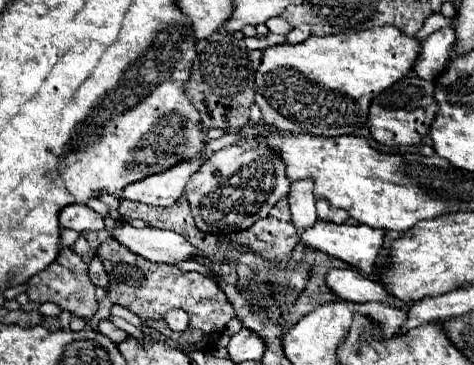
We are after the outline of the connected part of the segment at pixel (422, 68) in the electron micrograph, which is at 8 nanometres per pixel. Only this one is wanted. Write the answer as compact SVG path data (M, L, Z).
M440 28L438 32L430 34L424 42L422 42L422 50L418 52L418 60L412 66L412 72L418 78L426 78L426 80L436 80L442 70L446 68L448 62L448 48L454 44L454 30L448 28Z

